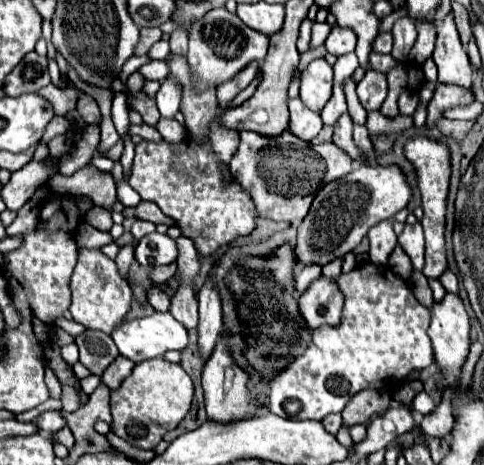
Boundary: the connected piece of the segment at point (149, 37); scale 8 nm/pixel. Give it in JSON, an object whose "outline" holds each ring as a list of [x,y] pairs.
{"outline":[[[146,27],[146,29],[140,29],[140,41],[136,43],[134,47],[134,57],[140,57],[140,55],[146,55],[148,49],[162,37],[162,31],[158,27]]]}

